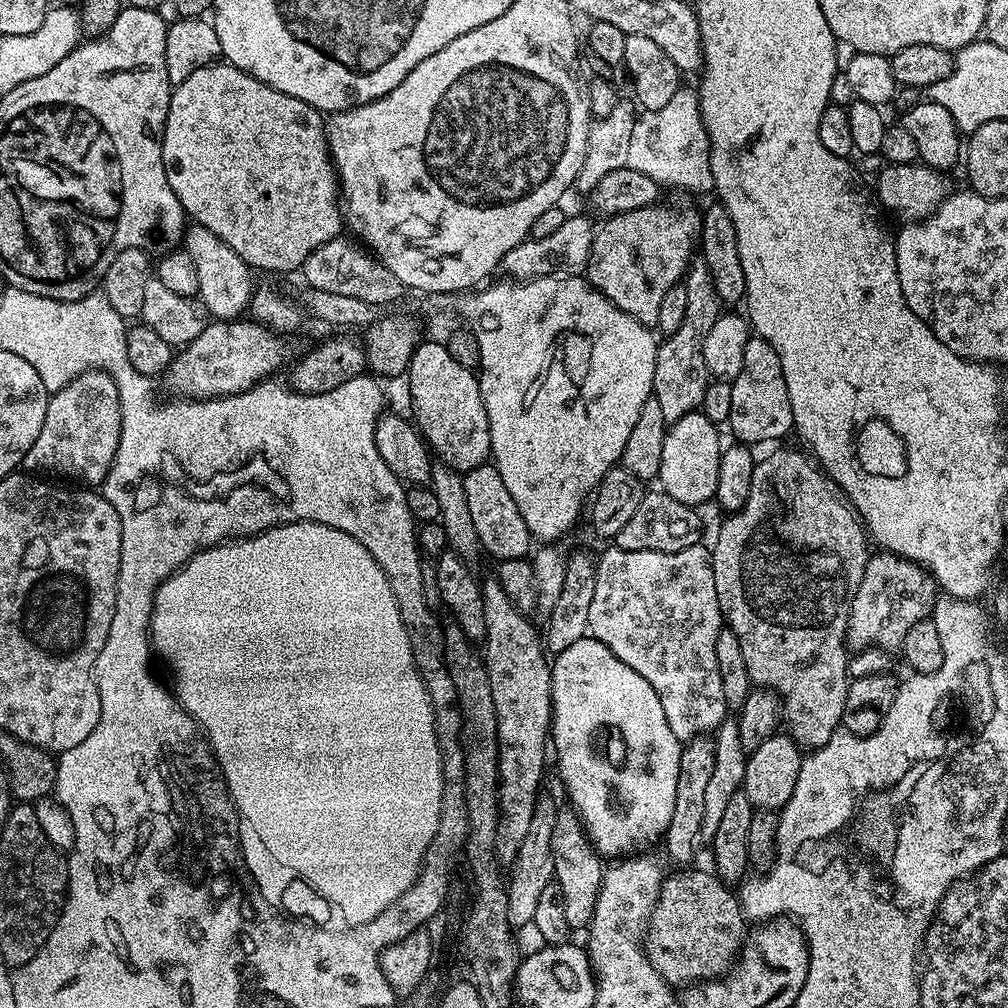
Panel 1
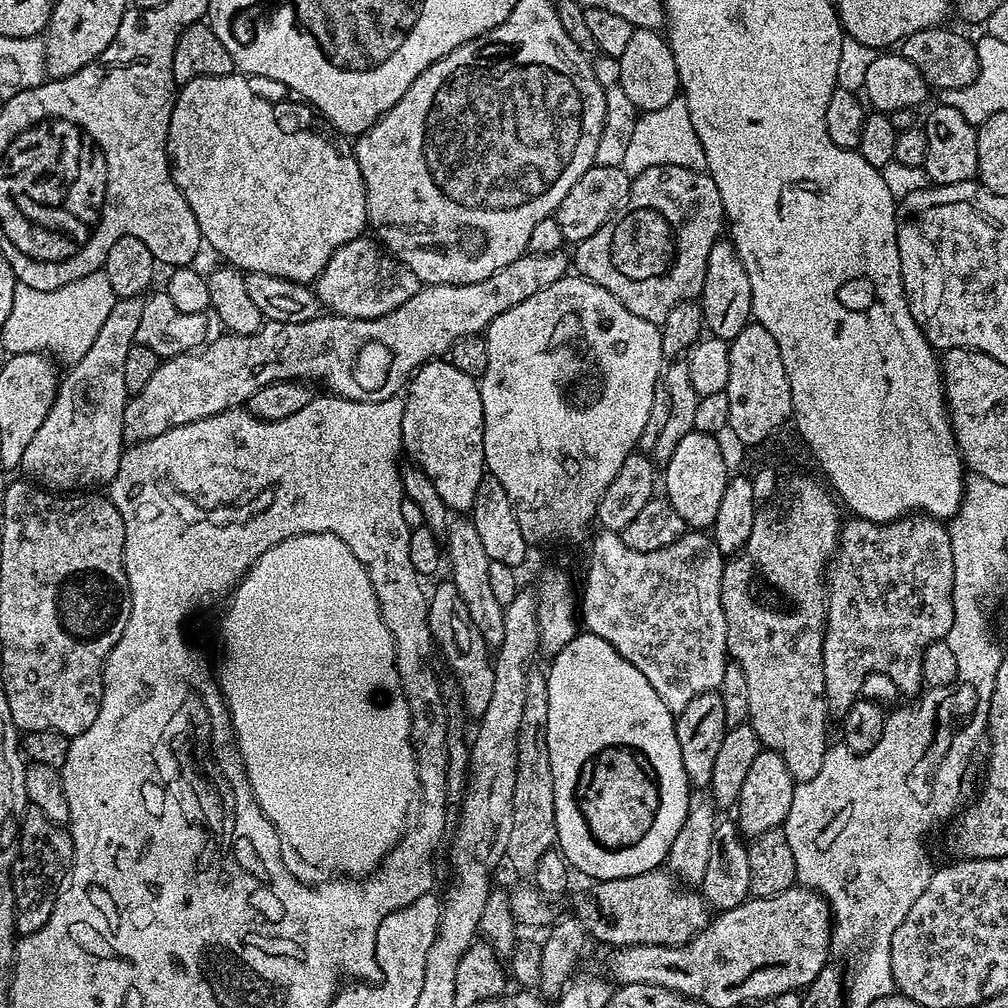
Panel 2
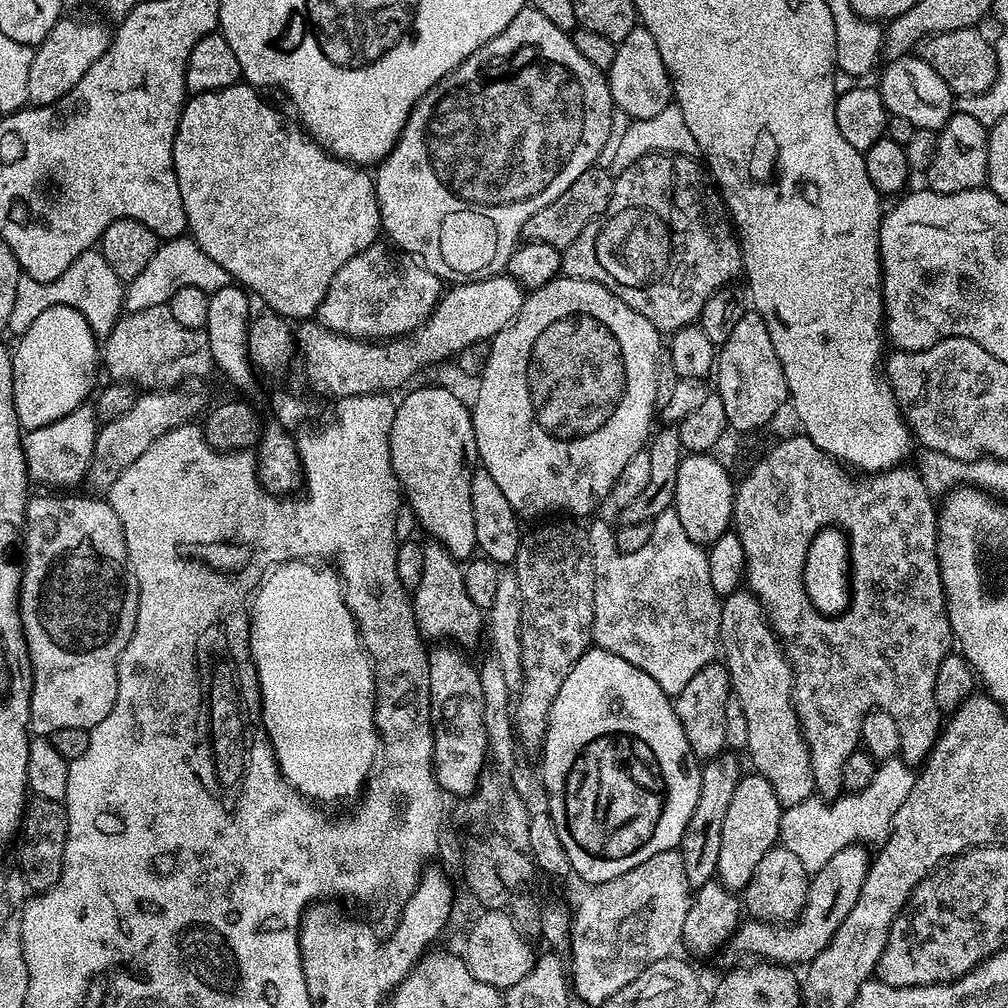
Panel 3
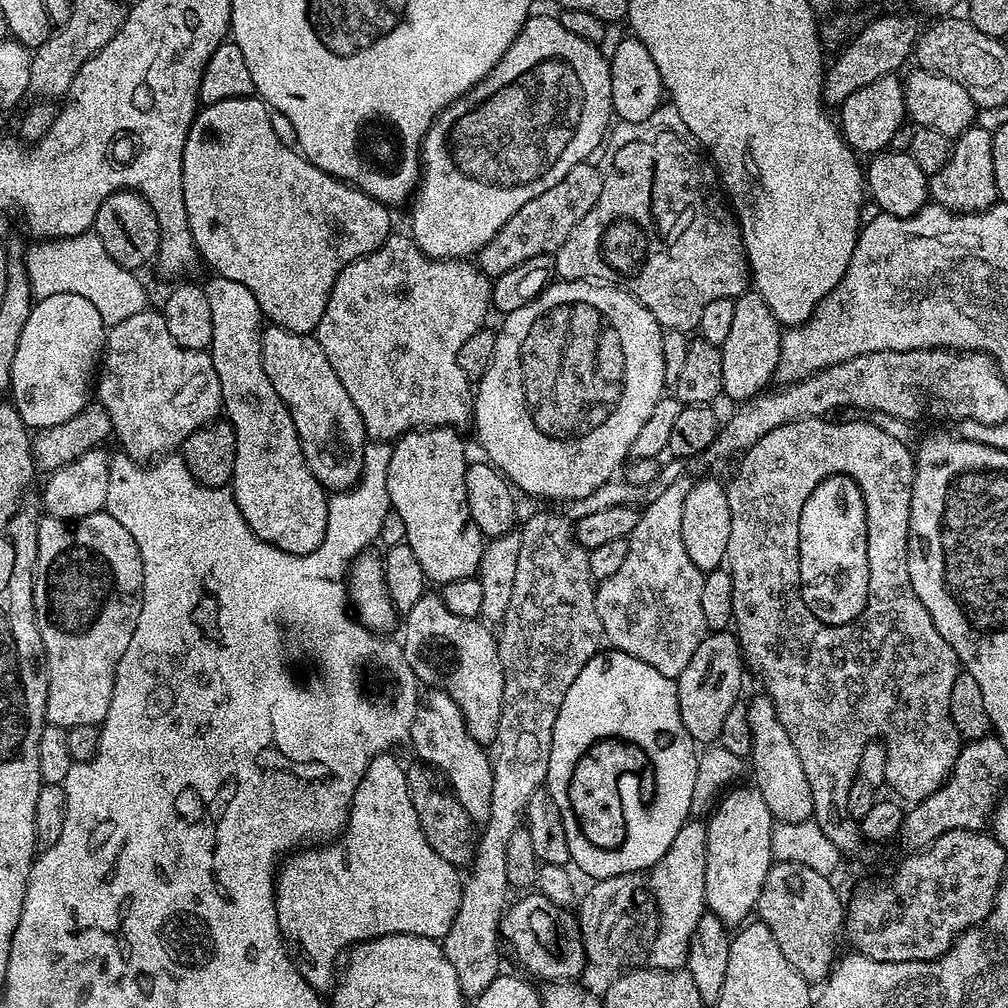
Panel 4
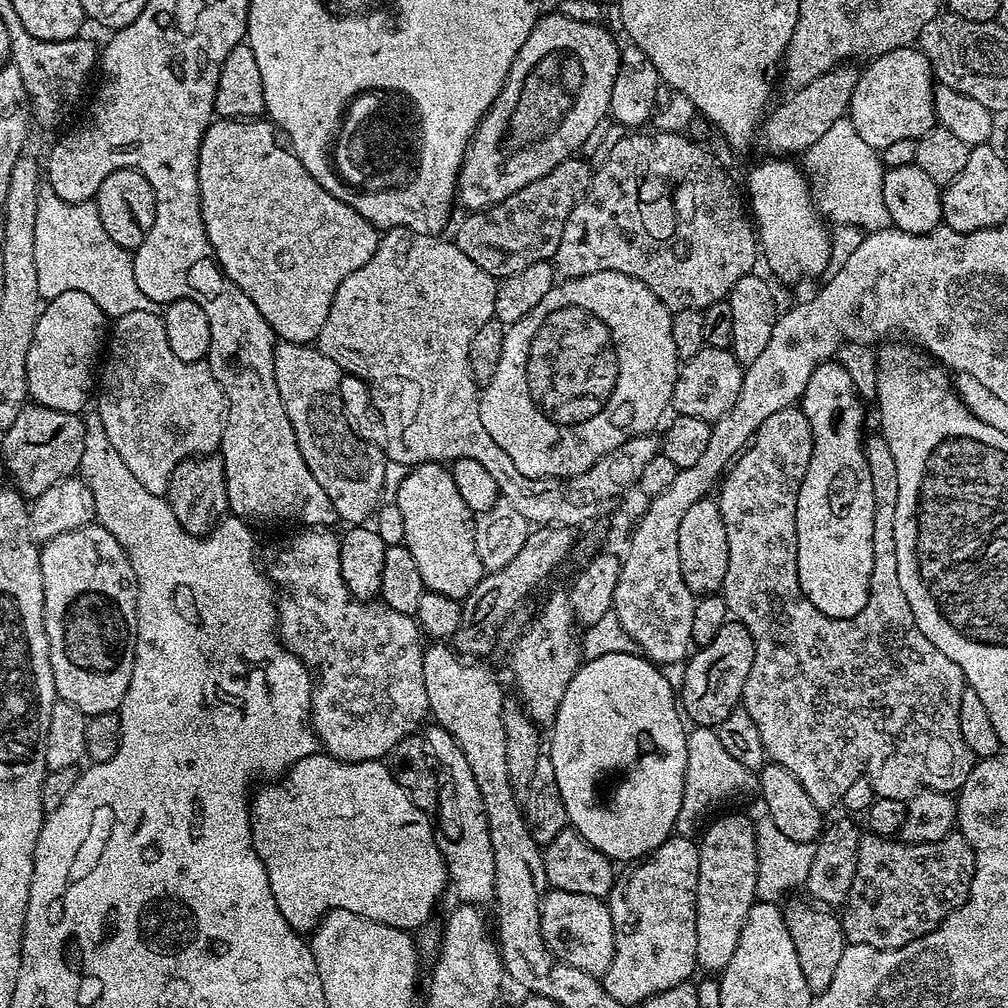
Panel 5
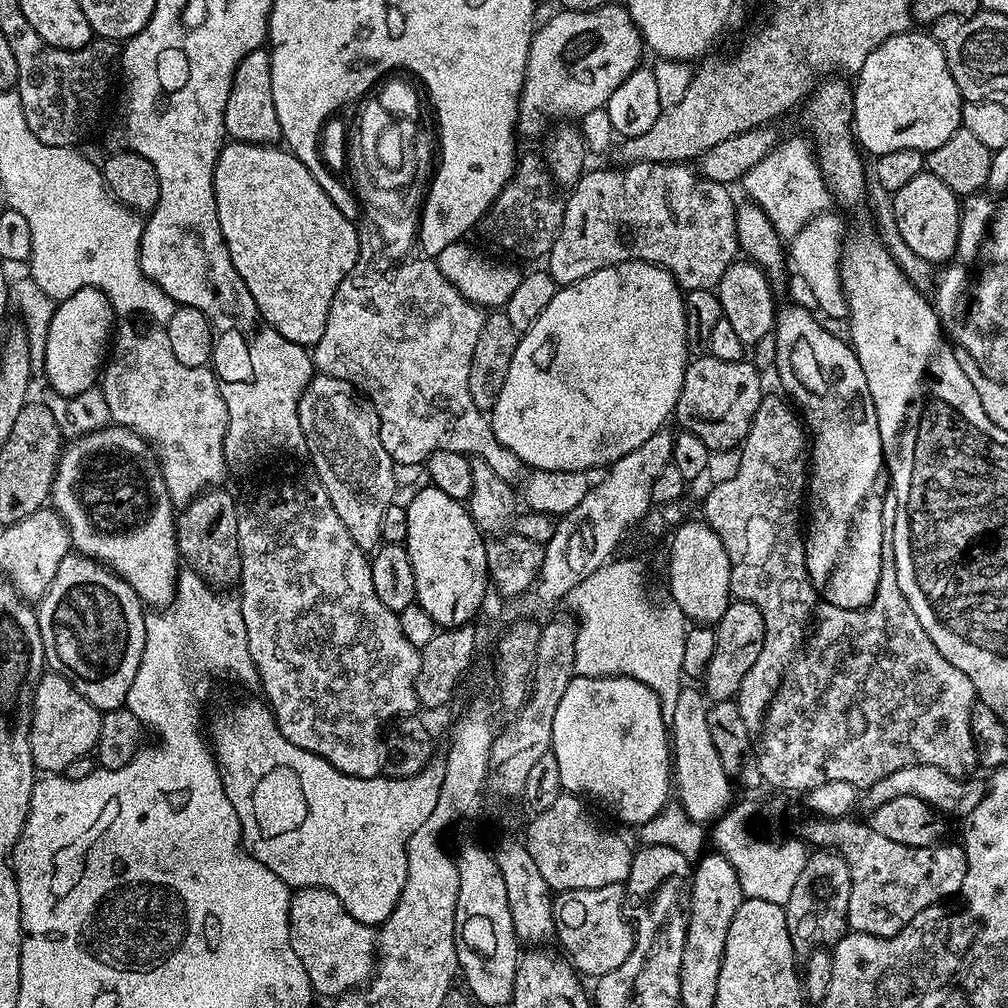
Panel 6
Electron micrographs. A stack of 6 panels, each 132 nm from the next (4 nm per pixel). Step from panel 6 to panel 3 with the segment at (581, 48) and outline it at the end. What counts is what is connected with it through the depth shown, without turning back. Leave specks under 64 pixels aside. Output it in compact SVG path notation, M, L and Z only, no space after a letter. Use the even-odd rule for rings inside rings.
M526 6L521 12L514 14L514 22L510 22L510 26L502 30L502 34L490 38L486 46L474 50L470 58L466 58L453 72L443 76L412 107L412 113L400 132L398 142L374 172L383 235L401 252L416 257L444 282L467 282L503 273L508 267L510 254L521 243L524 227L526 222L530 222L530 217L538 214L542 206L550 206L550 202L554 202L558 194L566 191L581 174L586 174L586 170L599 161L602 146L606 146L606 138L610 138L613 111L607 75L601 69L590 66L586 58L582 58L582 53L574 47L569 33L554 26L538 10Z

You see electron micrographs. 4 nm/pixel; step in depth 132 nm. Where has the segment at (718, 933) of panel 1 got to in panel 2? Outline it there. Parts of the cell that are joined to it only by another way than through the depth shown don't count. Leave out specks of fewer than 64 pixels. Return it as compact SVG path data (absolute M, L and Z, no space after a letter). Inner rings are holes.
M668 870L602 880L591 886L593 888L582 904L582 923L591 939L593 936L612 948L639 944L684 944L693 940L710 921L710 907L701 893L681 886L677 877Z

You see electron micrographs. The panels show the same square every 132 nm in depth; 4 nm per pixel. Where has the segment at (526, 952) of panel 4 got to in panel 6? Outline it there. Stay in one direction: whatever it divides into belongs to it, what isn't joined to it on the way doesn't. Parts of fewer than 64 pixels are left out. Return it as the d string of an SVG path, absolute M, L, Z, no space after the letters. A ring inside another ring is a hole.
M611 884L594 890L566 890L555 893L552 902L552 923L555 939L560 939L563 955L567 957L577 973L585 977L599 978L610 974L610 970L618 970L626 958L630 958L630 950L636 941L629 917L626 915L626 897L621 885Z

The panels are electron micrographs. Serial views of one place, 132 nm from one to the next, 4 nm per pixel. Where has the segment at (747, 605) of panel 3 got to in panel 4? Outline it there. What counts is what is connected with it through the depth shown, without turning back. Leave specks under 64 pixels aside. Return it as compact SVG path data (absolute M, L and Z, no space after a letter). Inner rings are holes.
M757 694L753 700L747 701L748 721L752 735L752 754L750 772L756 775L754 786L766 798L766 806L770 806L773 821L781 824L793 824L812 819L812 795L810 782L806 782L806 770L802 770L802 762L798 762L798 750L794 750L794 742L790 742L790 734L774 710L774 702L763 694Z

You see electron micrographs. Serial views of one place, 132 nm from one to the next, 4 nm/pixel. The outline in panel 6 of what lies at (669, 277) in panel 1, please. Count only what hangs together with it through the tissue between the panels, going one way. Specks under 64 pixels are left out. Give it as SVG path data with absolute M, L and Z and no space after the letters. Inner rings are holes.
M625 163L624 168L596 168L585 171L564 200L562 226L554 246L546 257L546 270L558 286L573 284L594 270L621 264L627 260L645 260L656 264L676 279L684 290L715 289L717 282L738 258L740 243L736 233L737 201L732 201L729 185L710 182L710 178L692 172L687 163Z

